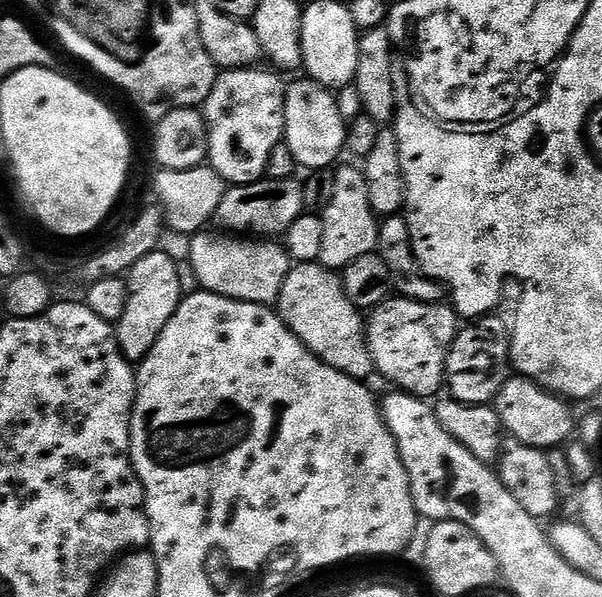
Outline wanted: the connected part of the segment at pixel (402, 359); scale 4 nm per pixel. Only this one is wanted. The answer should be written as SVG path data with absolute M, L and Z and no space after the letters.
M407 295L384 301L372 314L367 314L364 340L367 342L371 364L388 381L393 381L397 390L410 393L413 397L427 398L436 388L441 388L444 376L444 355L448 352L453 337L458 332L458 317L447 304L431 301L413 301Z

